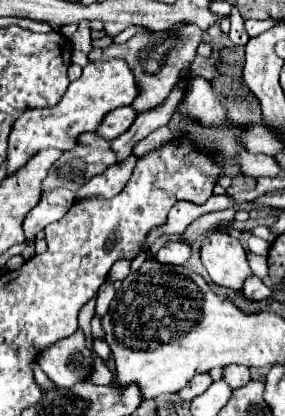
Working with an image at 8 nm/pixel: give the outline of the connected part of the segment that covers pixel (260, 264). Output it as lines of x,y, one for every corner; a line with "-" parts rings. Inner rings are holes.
247,251
247,259
249,259
251,271
253,271
259,279
265,279
265,277
267,277
267,271
269,271
269,267
267,267
267,257
265,257
265,255
255,255
255,253

